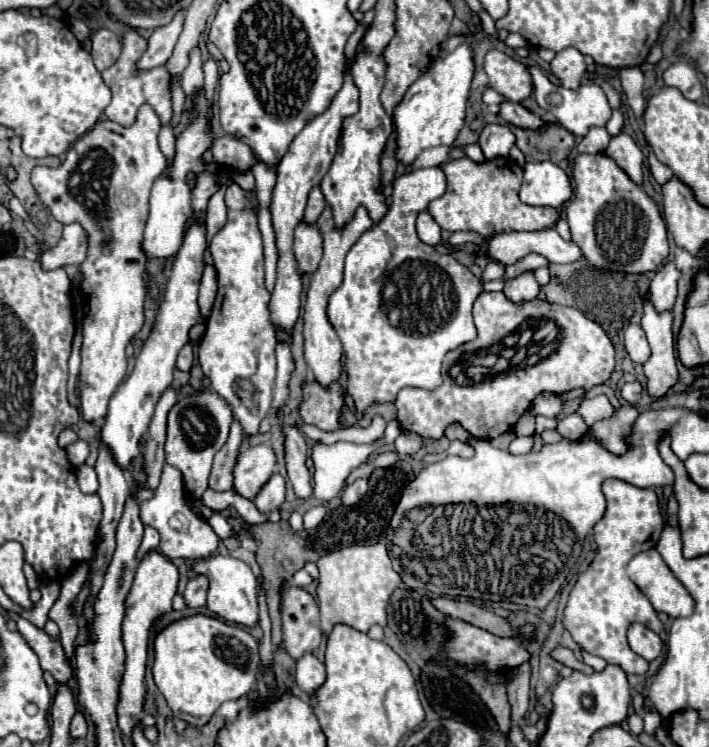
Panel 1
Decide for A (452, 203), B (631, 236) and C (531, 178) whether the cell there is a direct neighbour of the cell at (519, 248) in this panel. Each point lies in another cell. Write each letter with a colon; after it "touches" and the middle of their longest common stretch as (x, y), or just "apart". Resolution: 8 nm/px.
A: touches (521, 231)
B: touches (578, 246)
C: apart

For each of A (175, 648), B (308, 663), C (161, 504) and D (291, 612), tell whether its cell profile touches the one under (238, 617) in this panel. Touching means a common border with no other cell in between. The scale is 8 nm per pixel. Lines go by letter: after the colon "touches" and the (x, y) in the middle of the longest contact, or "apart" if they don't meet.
A: touches (228, 622)
B: apart
C: touches (205, 558)
D: apart

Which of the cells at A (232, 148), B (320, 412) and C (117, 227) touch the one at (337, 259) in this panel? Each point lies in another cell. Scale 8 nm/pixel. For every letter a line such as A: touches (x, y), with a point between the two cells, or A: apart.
A: apart
B: touches (321, 383)
C: apart

